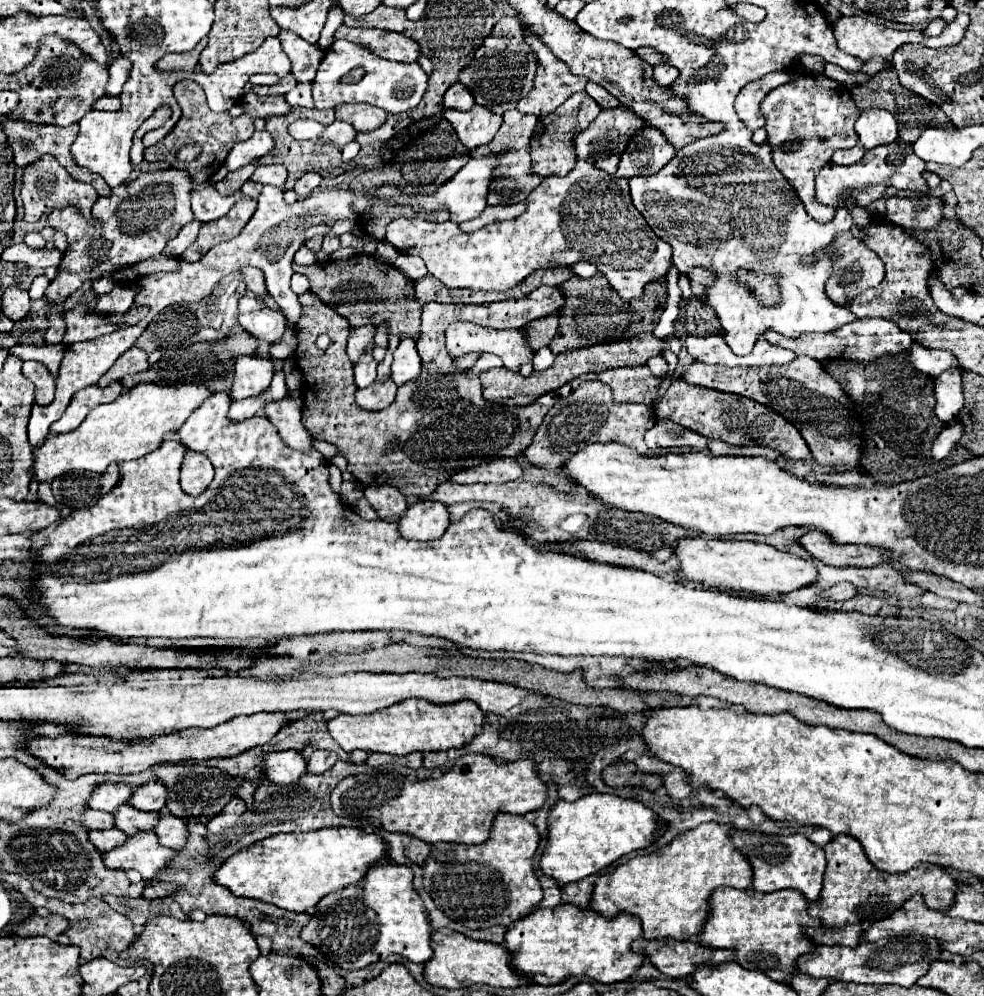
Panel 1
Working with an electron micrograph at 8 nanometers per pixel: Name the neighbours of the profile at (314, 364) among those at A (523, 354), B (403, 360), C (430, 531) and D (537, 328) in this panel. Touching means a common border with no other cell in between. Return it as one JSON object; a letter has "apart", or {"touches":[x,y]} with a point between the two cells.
{"A":{"touches":[476,324]},"B":{"touches":[421,366]},"C":{"touches":[420,498]},"D":{"touches":[539,318]}}

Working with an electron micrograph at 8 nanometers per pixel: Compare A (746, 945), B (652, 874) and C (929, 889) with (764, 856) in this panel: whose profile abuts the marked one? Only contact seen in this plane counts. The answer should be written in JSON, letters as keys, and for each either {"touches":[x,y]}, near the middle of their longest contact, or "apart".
{"A":{"touches":[782,889]},"B":{"touches":[743,855]},"C":{"touches":[823,876]}}

